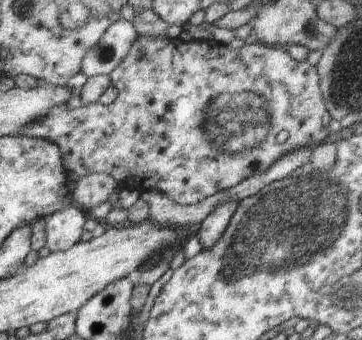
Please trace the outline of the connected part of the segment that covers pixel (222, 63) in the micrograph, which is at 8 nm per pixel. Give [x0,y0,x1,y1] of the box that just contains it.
[19,34,332,206]

